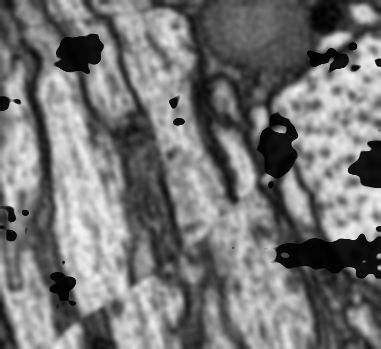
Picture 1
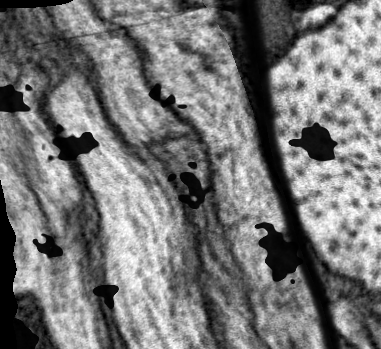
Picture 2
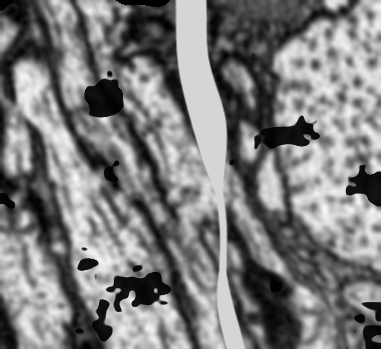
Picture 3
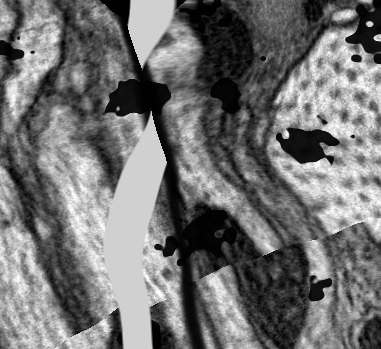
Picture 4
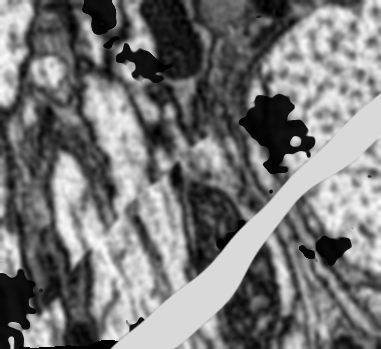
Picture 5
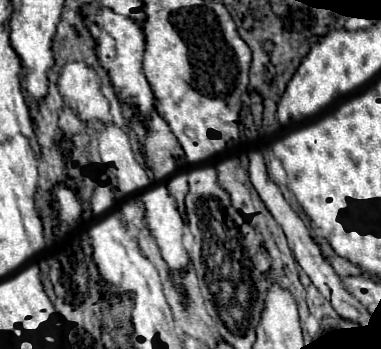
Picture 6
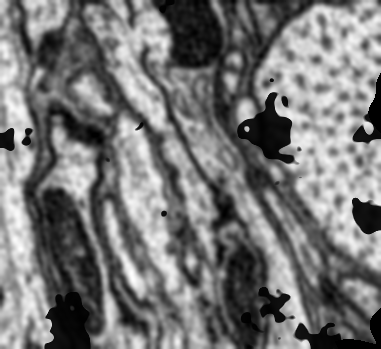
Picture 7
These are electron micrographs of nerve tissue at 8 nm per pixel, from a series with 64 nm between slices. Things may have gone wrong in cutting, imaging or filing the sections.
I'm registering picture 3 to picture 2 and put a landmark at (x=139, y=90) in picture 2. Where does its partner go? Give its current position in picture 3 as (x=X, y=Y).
(x=78, y=57)

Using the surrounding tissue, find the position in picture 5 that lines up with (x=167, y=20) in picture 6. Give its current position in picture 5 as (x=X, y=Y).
(x=139, y=12)

